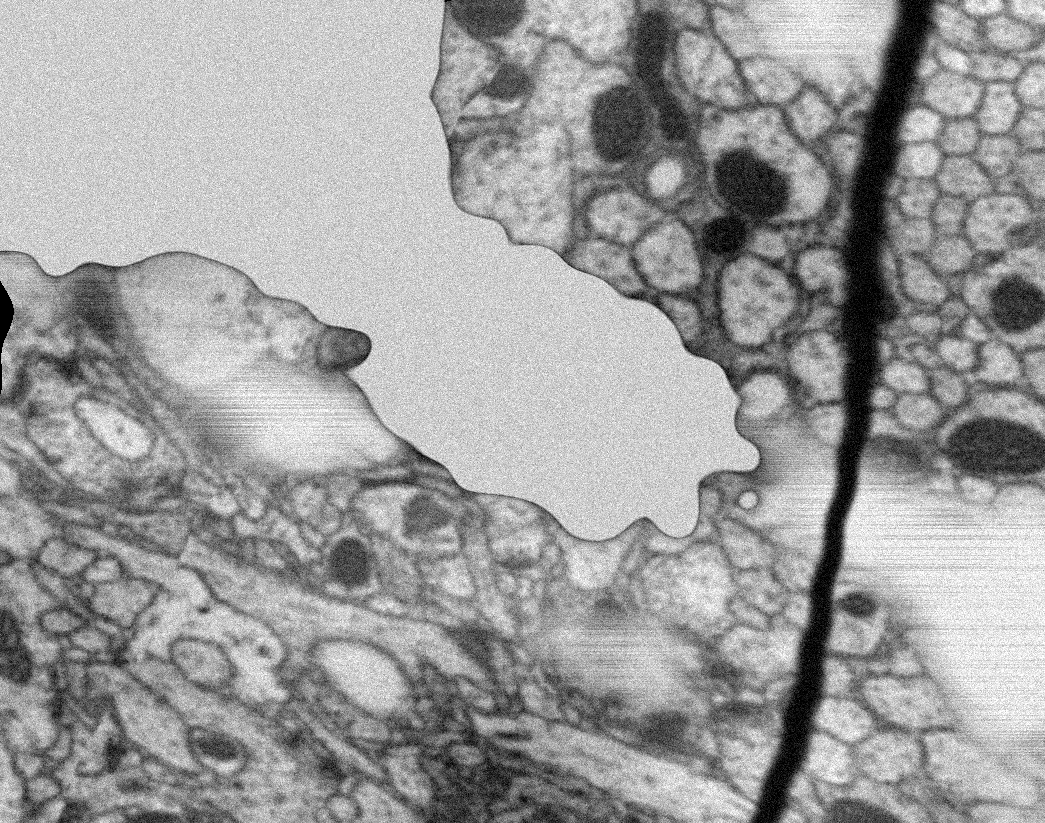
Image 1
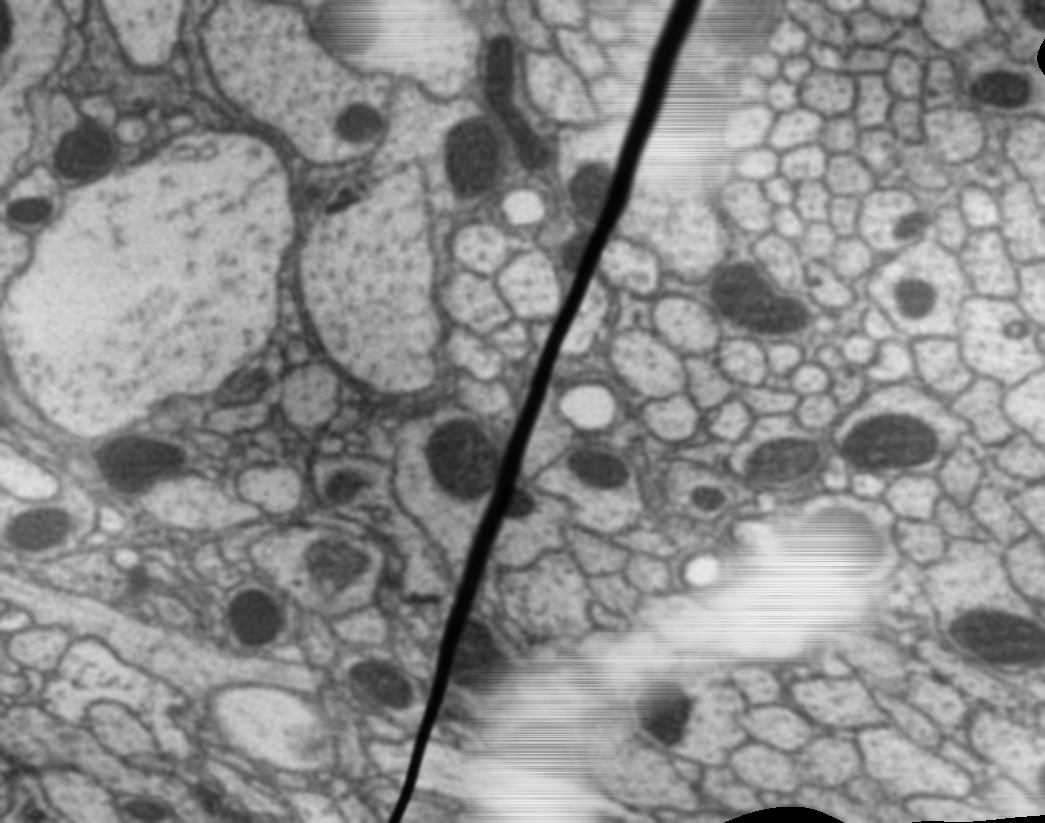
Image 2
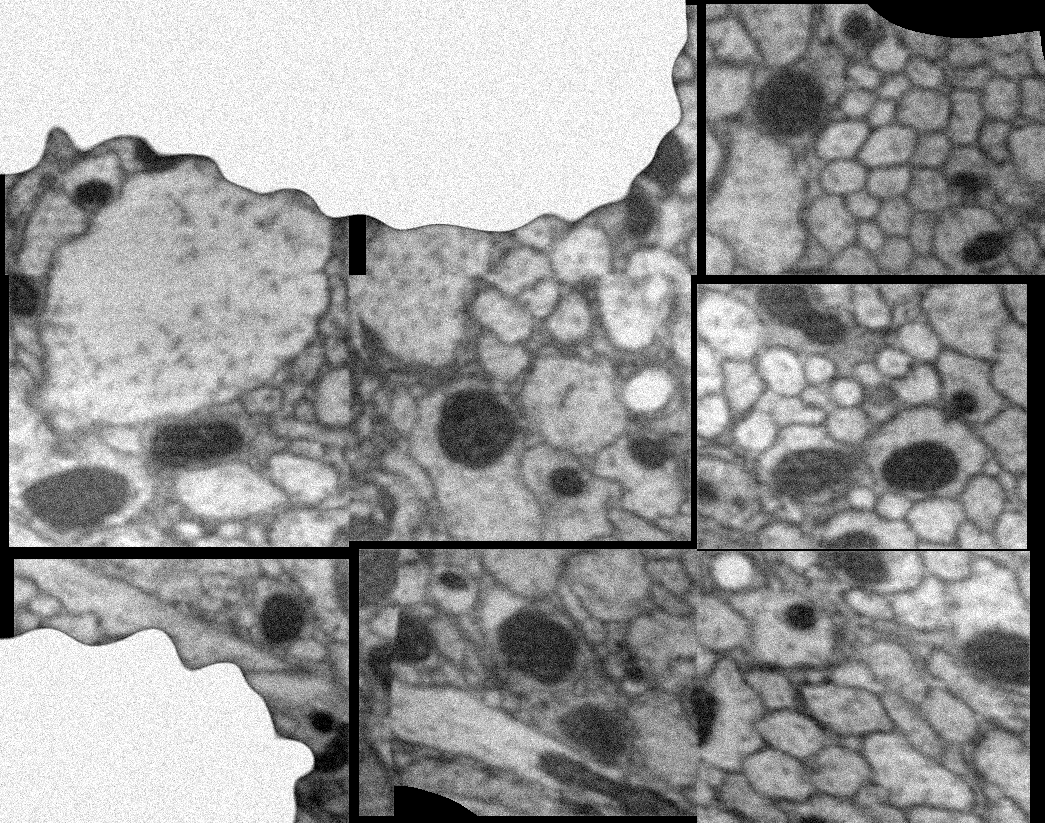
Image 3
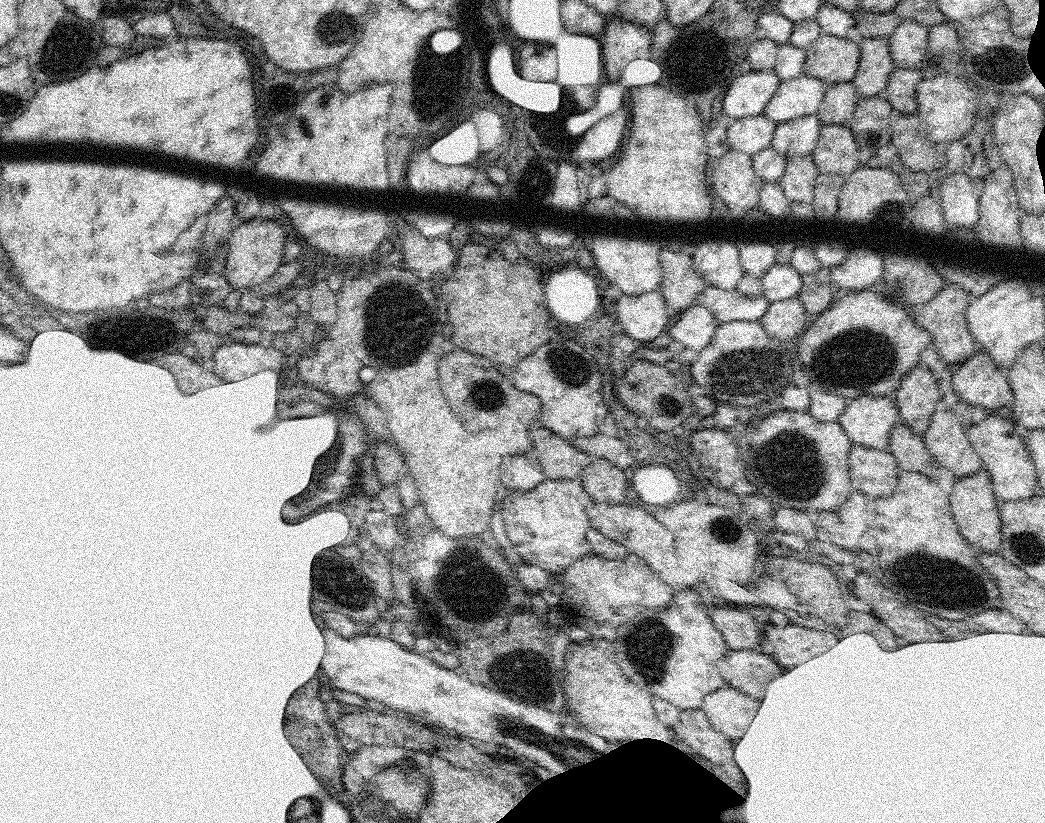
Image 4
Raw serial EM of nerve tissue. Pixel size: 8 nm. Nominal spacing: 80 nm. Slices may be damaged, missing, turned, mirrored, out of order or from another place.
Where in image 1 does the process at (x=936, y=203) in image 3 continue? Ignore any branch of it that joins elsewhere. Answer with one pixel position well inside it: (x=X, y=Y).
(x=960, y=178)

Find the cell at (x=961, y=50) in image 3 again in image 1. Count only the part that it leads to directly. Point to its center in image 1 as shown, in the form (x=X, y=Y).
(x=1005, y=35)

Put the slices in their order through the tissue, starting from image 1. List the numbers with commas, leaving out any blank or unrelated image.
1, 2, 4, 3

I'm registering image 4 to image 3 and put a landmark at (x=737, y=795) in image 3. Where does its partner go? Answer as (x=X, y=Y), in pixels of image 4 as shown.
(x=695, y=739)

